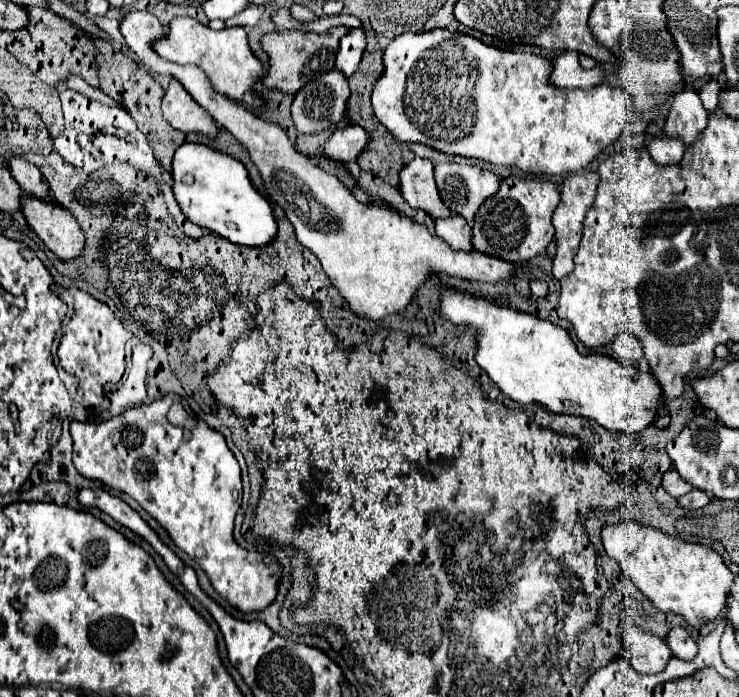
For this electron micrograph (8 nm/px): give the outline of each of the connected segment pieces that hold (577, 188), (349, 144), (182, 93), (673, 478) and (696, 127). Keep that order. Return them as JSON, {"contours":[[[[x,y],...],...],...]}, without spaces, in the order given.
{"contours":[[[[591,171],[571,173],[563,181],[561,203],[553,213],[553,227],[555,227],[555,239],[557,239],[557,255],[553,259],[555,279],[561,279],[561,277],[569,275],[571,269],[573,269],[573,259],[577,255],[577,249],[579,249],[579,243],[581,243],[581,237],[583,237],[583,221],[585,221],[585,215],[587,215],[589,207],[595,201],[597,183],[599,183],[599,177],[597,177],[597,173],[591,173]]],[[[347,125],[343,129],[335,129],[329,141],[325,143],[325,153],[341,163],[355,161],[363,149],[369,145],[371,135],[359,125]]],[[[171,79],[169,89],[165,91],[163,117],[169,121],[171,127],[179,131],[197,131],[207,133],[209,137],[215,137],[219,131],[213,117],[199,103],[193,101],[193,97],[177,79]]],[[[671,467],[671,469],[663,475],[663,489],[665,489],[671,497],[677,499],[677,497],[689,493],[693,487],[691,487],[687,481],[683,481],[683,479],[679,477],[679,473],[675,473],[675,469]]],[[[685,87],[683,91],[673,95],[669,117],[663,129],[653,129],[655,135],[677,135],[691,145],[703,127],[707,125],[707,111],[701,105],[699,93],[693,87]]]]}

